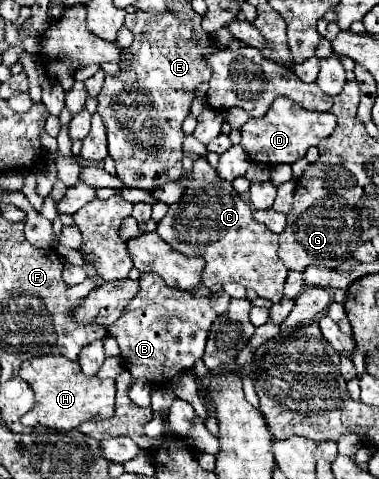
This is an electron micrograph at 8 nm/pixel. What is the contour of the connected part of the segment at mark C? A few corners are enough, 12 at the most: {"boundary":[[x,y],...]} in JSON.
{"boundary":[[197,157],[161,239],[207,261],[205,287],[235,281],[279,303],[277,235]]}

